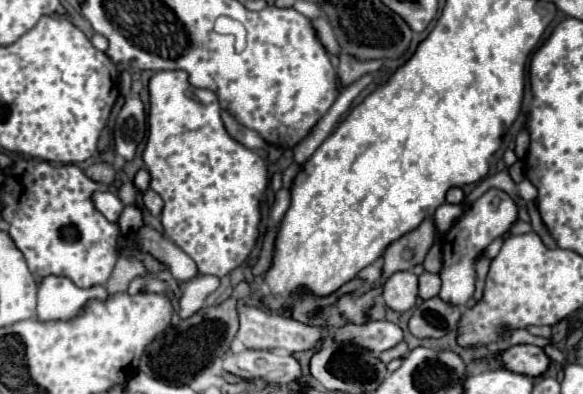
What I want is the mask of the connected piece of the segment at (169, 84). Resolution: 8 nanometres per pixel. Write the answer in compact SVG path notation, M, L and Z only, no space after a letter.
M156 71L149 81L148 90L149 135L142 159L152 175L150 187L164 199L164 211L160 217L164 231L196 261L200 275L224 277L248 257L256 243L260 223L258 201L268 187L266 161L226 133L216 93L192 87L184 71Z

